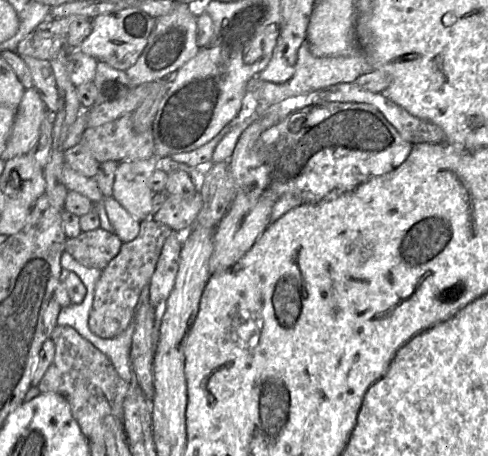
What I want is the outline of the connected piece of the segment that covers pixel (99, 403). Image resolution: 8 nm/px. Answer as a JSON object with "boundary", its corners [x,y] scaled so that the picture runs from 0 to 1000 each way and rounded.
{"boundary":[[[119,713],[105,732],[113,752],[113,781],[76,844],[84,862],[127,866],[178,963],[213,950],[254,945],[254,882],[266,842],[240,818],[225,787],[172,743],[152,719]]]}

